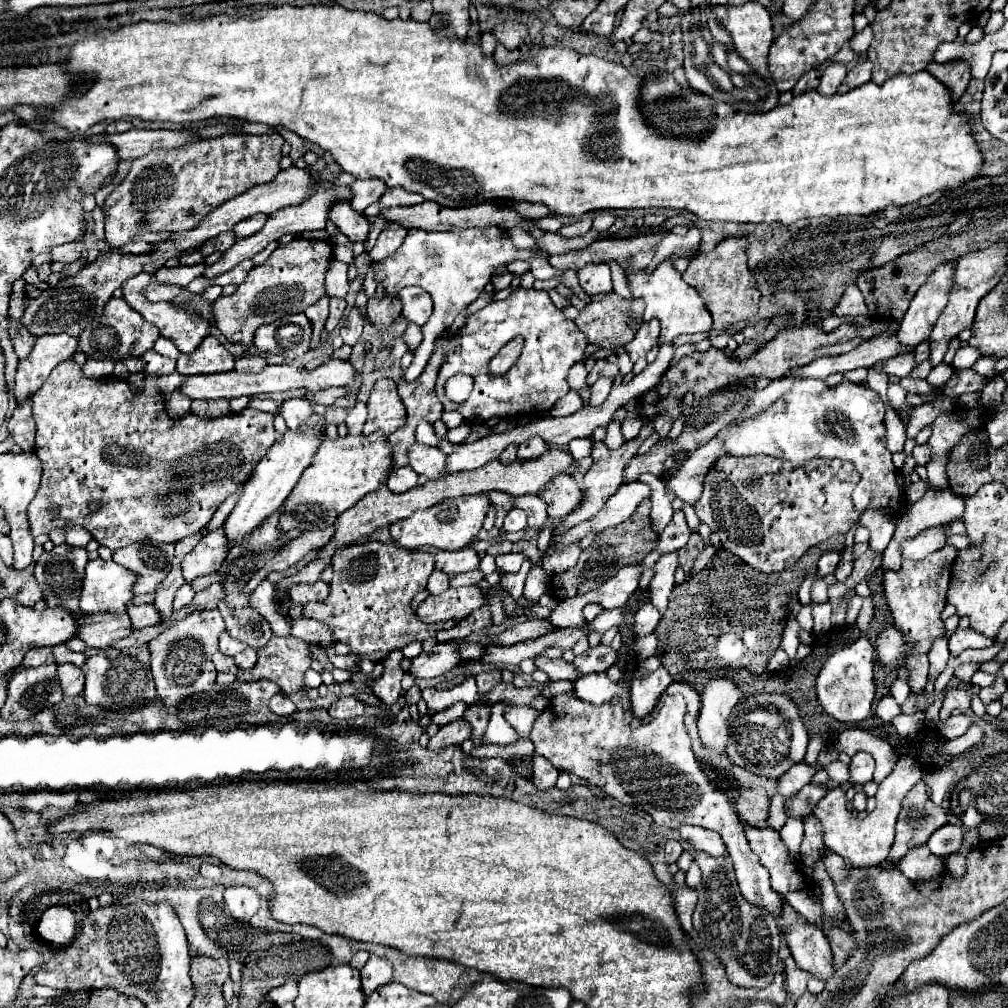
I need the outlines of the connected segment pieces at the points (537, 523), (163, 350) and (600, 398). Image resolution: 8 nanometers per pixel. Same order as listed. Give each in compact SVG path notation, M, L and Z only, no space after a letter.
M528 494L524 498L516 498L516 506L526 512L530 528L542 528L546 524L548 514L546 514L546 506L544 506L542 498L536 498L536 496Z
M158 338L158 342L156 342L154 350L162 354L162 356L168 356L168 358L172 358L172 360L176 360L176 358L180 356L178 348L176 348L176 346L174 346L174 342L172 342L172 340L168 340L168 338Z
M598 378L592 386L590 386L590 406L602 406L604 404L604 400L608 398L608 394L610 394L610 388L612 388L612 378Z

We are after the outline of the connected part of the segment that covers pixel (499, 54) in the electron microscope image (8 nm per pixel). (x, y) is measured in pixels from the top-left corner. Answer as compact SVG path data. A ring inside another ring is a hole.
M498 44L496 52L494 52L494 60L498 66L508 66L508 64L520 60L520 50L506 50L502 44Z

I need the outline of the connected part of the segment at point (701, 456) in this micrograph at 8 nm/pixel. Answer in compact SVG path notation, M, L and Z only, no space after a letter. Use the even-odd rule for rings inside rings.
M716 436L708 444L704 444L696 452L692 452L688 456L688 460L684 460L682 468L678 472L674 472L672 478L666 480L668 490L672 490L686 504L694 506L694 502L700 498L702 488L704 488L704 474L708 474L708 470L722 456L728 456L728 452L722 444L722 438Z

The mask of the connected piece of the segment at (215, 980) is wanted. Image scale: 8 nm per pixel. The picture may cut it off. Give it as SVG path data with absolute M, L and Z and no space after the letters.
M192 958L192 970L190 970L192 982L198 990L208 990L208 986L220 986L228 980L230 968L226 960L216 958Z

